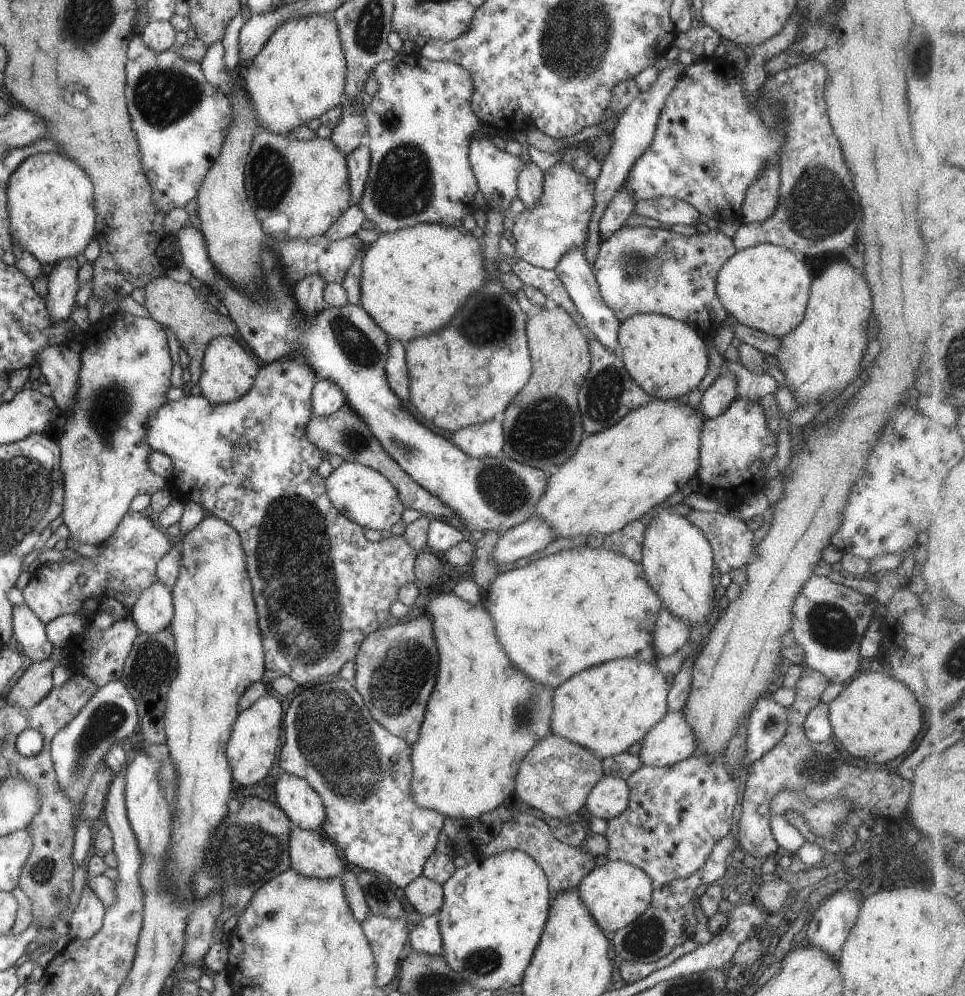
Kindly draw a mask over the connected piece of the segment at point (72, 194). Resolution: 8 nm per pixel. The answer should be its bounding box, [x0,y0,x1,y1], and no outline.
[7,152,96,265]

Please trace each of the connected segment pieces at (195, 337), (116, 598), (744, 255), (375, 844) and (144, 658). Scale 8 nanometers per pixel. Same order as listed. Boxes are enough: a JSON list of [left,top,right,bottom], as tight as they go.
[[144,274,236,389],[21,509,173,625],[714,243,811,338],[276,677,445,889],[120,628,175,745]]

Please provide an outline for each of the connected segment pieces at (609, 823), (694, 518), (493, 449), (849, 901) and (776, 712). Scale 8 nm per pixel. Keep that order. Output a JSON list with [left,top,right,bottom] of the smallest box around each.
[[603,754,737,889],[684,509,752,576],[450,413,503,458],[807,889,859,956],[740,696,788,765]]

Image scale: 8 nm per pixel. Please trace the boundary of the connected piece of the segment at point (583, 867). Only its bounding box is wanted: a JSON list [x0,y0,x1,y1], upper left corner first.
[479,812,594,898]

